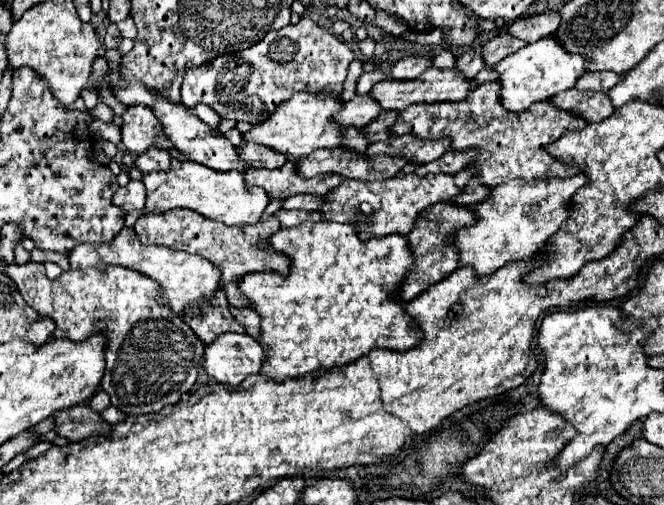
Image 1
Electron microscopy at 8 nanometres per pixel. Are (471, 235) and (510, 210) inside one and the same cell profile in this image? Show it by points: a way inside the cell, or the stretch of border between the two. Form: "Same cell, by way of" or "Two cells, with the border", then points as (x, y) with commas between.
Same cell, by way of (497, 224)

